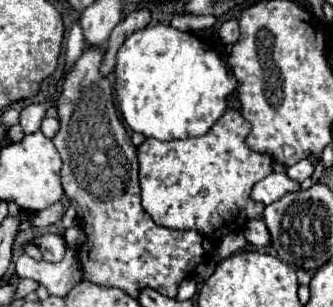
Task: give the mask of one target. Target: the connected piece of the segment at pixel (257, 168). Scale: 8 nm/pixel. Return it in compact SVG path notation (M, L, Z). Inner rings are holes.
M227 108L207 136L169 142L145 138L137 148L139 184L143 208L153 222L177 230L193 228L211 242L219 242L229 232L241 230L249 220L261 218L265 206L253 202L249 194L255 182L273 172L273 158L257 154L243 144L249 130L251 124L237 110ZM201 190L207 190L207 194L201 196Z

